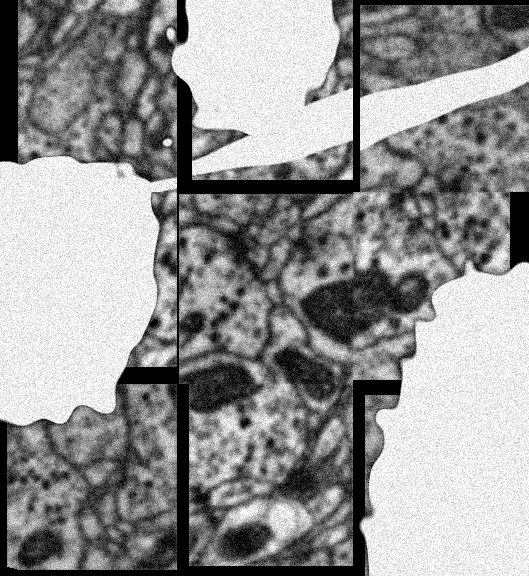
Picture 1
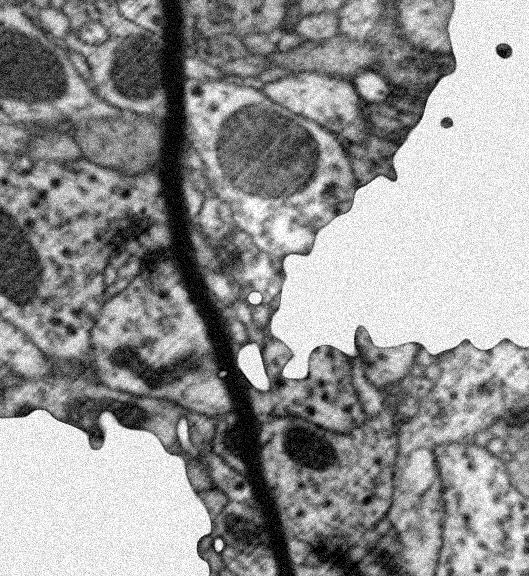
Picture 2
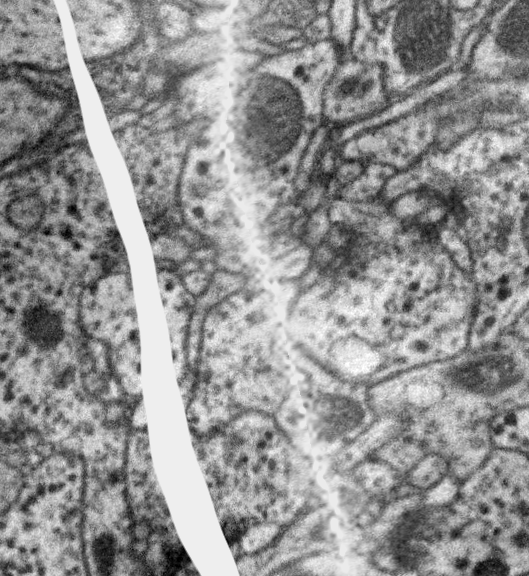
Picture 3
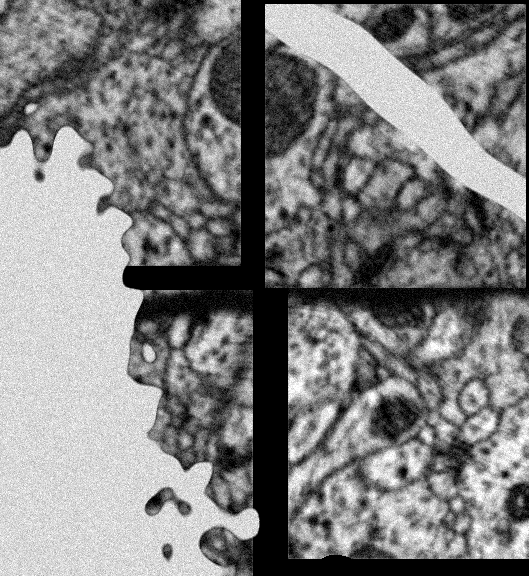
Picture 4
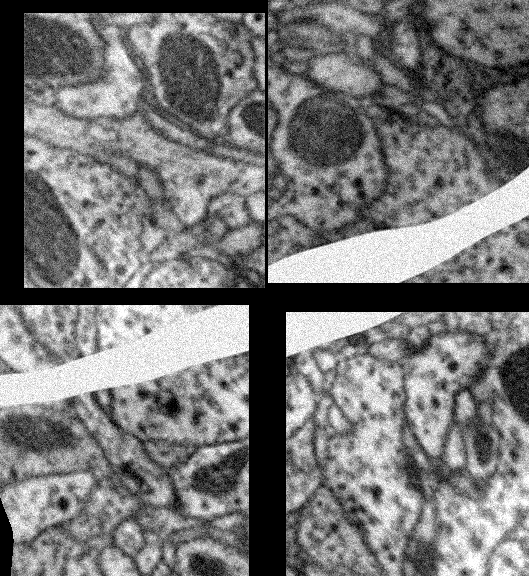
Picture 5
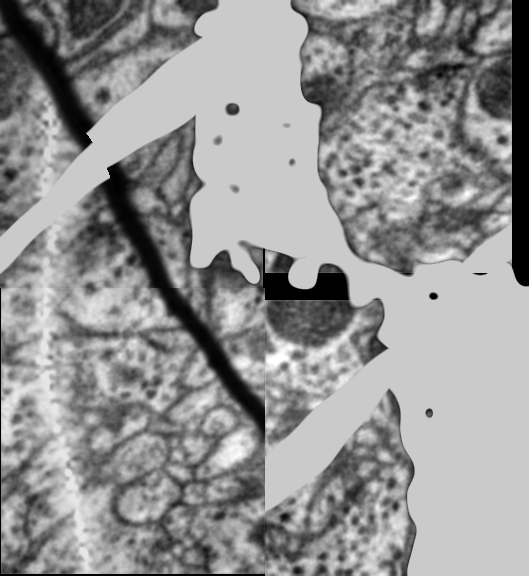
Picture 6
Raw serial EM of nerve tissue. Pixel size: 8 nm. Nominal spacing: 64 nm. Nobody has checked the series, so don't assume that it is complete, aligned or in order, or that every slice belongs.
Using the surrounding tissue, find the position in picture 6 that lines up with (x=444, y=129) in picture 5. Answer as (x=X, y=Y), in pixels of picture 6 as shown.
(x=382, y=84)

